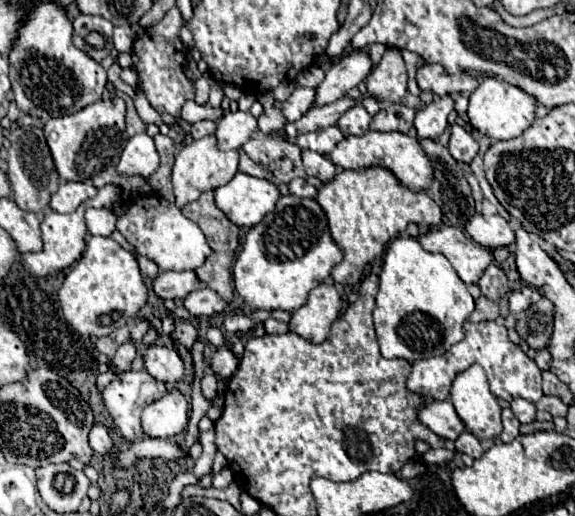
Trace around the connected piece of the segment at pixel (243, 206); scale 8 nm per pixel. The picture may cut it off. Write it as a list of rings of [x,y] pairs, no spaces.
[[[237,172],[231,182],[215,190],[215,204],[237,226],[255,226],[281,198],[277,186],[269,180]]]

